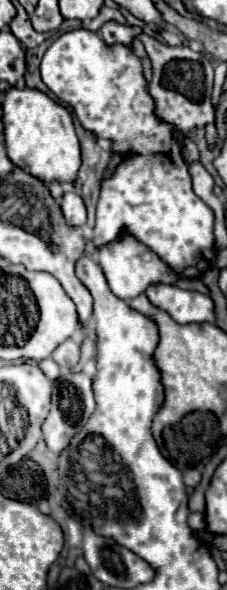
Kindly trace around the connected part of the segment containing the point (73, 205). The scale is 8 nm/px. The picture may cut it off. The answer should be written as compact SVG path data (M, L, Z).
M66 192L60 200L60 208L62 208L62 214L64 214L68 226L78 228L78 226L86 224L86 206L78 194Z

